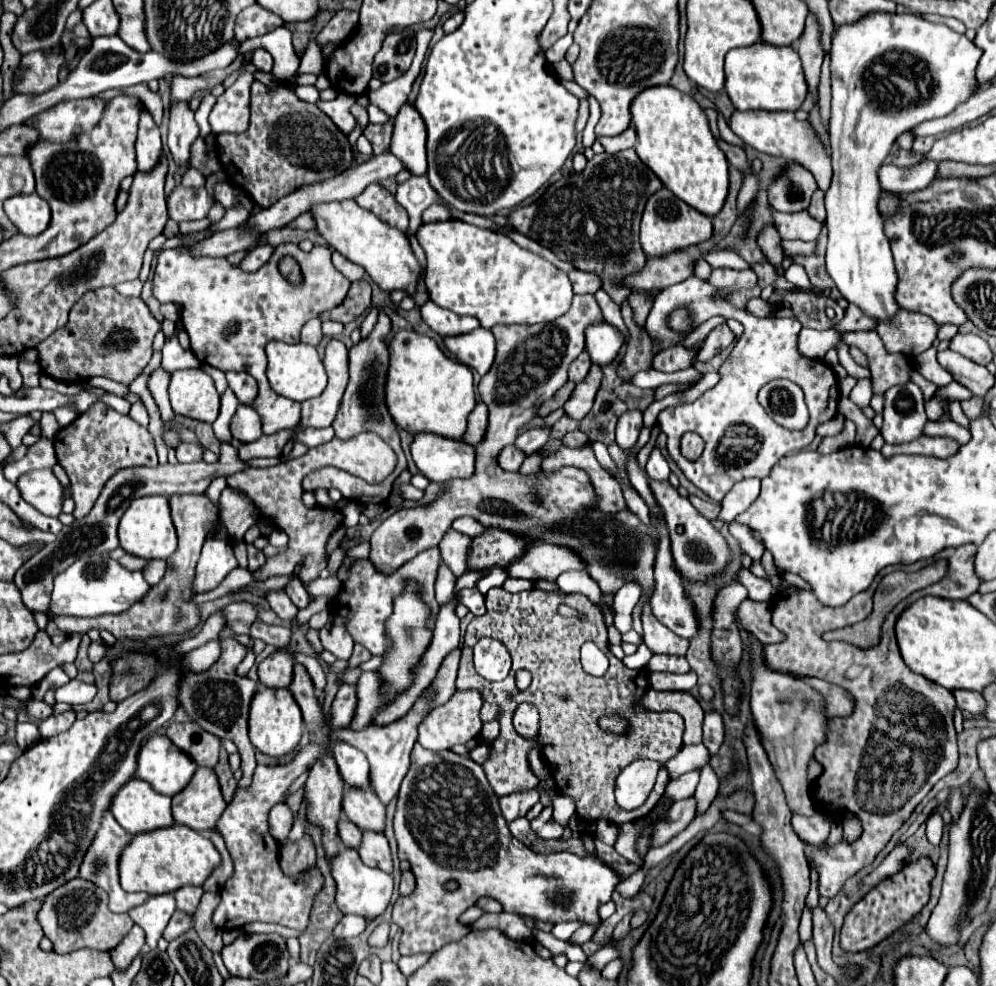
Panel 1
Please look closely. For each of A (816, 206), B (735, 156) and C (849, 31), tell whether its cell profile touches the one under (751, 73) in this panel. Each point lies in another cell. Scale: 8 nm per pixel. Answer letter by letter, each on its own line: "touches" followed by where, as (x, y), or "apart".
A: apart
B: apart
C: apart

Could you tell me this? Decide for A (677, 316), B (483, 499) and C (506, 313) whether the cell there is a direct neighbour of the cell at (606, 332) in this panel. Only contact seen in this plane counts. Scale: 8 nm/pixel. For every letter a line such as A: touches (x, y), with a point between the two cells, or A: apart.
A: apart
B: touches (584, 331)
C: apart

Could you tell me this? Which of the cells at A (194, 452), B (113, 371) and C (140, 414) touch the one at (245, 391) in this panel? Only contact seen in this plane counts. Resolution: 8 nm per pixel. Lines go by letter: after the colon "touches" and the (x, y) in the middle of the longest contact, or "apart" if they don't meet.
A: apart
B: apart
C: apart

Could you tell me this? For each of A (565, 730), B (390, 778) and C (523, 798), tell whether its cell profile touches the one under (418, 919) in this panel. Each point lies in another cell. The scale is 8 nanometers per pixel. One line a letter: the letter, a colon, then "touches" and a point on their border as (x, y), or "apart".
A: touches (489, 783)
B: touches (407, 770)
C: touches (502, 811)

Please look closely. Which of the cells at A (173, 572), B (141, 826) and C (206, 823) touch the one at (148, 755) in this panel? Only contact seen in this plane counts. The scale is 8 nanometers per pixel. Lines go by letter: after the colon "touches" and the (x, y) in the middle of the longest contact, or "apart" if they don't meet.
A: apart
B: touches (152, 786)
C: touches (188, 783)

